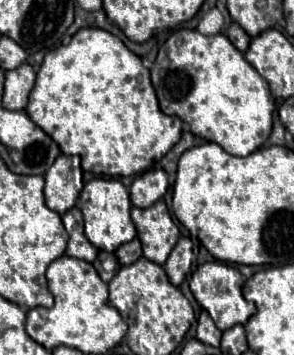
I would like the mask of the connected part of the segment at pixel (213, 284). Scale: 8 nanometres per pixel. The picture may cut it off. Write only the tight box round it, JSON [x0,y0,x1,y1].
[190,262,256,330]

